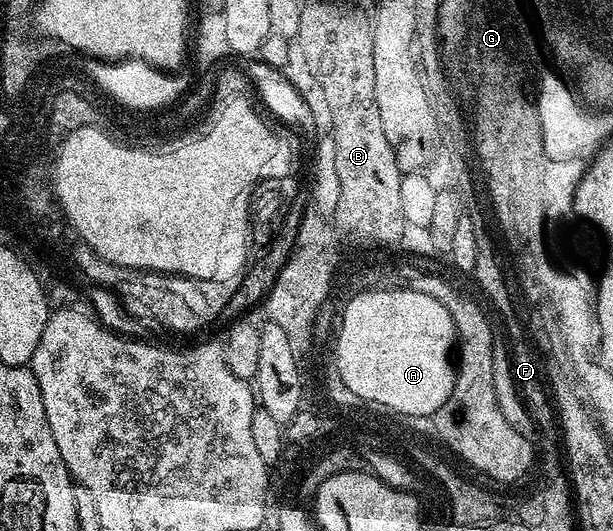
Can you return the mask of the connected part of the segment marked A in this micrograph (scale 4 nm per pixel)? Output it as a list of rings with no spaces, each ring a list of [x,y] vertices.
[[[361,289],[358,295],[350,301],[339,315],[337,335],[337,364],[335,370],[341,375],[343,385],[362,400],[378,402],[388,407],[401,407],[402,413],[429,414],[431,408],[438,407],[443,393],[452,393],[455,378],[455,344],[458,342],[456,323],[448,309],[435,297],[427,297],[427,293],[392,289]]]

